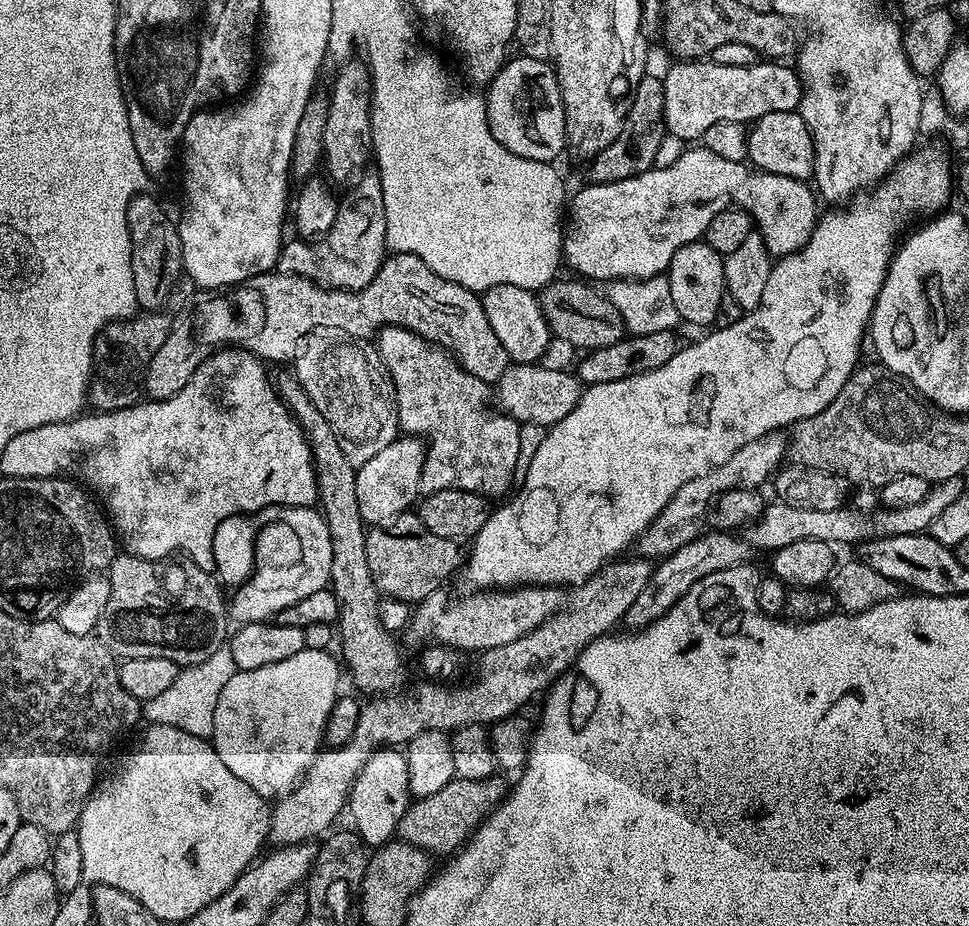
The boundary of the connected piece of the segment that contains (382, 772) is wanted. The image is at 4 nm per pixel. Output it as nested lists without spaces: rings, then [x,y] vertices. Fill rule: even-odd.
[[[385,746],[362,766],[346,805],[352,815],[354,830],[369,849],[375,850],[396,836],[396,827],[410,803],[408,791],[408,758],[403,751]]]

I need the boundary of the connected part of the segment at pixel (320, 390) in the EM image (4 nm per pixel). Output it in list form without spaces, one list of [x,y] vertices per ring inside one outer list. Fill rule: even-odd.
[[[320,328],[303,341],[294,356],[296,381],[304,387],[310,402],[314,402],[320,413],[330,418],[330,424],[336,426],[334,430],[338,430],[336,437],[338,446],[342,446],[342,454],[346,454],[346,458],[350,458],[350,462],[357,466],[370,462],[378,450],[386,450],[390,442],[398,439],[399,428],[402,427],[400,415],[396,412],[392,381],[379,355],[364,344],[367,343],[363,339],[346,334],[339,328]]]

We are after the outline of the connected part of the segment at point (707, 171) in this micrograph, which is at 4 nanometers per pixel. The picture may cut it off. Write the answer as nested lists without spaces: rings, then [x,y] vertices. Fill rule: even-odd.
[[[703,146],[689,147],[682,154],[682,158],[678,158],[678,162],[674,162],[674,166],[666,166],[665,168],[653,167],[649,172],[639,172],[636,176],[631,176],[625,180],[618,182],[610,182],[609,184],[594,184],[591,182],[585,183],[585,188],[577,194],[576,197],[571,197],[570,211],[566,216],[566,227],[564,228],[564,246],[562,249],[562,260],[565,265],[568,264],[573,268],[577,277],[583,278],[588,282],[600,282],[596,280],[604,280],[603,282],[615,282],[617,280],[648,280],[651,276],[658,276],[667,273],[670,262],[674,258],[674,254],[678,254],[678,250],[682,250],[682,246],[687,244],[697,243],[705,235],[710,222],[718,214],[731,209],[735,206],[737,209],[743,210],[753,221],[758,222],[758,235],[764,239],[768,252],[773,258],[781,258],[790,256],[795,252],[808,245],[808,240],[812,237],[812,232],[816,229],[818,219],[818,211],[816,212],[816,204],[818,205],[818,196],[815,191],[805,181],[795,180],[794,178],[786,178],[778,174],[770,174],[769,172],[759,171],[747,163],[730,161],[729,158],[722,158],[721,155],[712,153],[711,150]]]

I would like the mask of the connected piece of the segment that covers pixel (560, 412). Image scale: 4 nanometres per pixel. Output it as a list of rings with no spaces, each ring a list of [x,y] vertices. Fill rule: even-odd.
[[[509,363],[502,378],[495,385],[494,400],[499,411],[505,416],[514,418],[519,424],[537,424],[546,429],[553,424],[562,422],[574,406],[578,406],[582,385],[571,371],[546,370],[540,363],[517,364]]]

